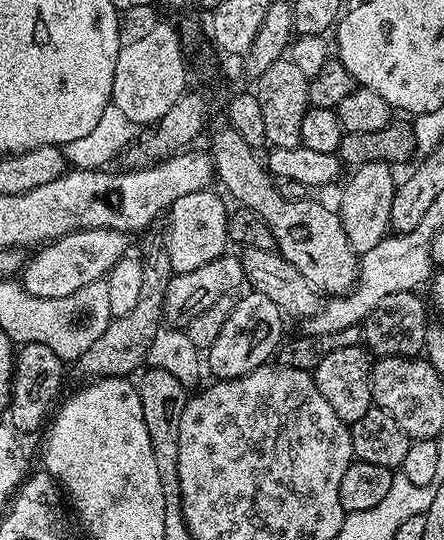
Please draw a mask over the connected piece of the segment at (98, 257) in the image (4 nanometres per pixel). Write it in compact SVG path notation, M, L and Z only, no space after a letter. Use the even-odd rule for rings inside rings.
M77 229L75 233L67 233L57 239L57 241L49 241L43 247L35 250L36 257L29 256L26 264L22 270L22 284L26 291L30 291L30 295L38 295L42 299L62 299L63 297L73 297L82 287L86 287L95 281L105 280L106 274L114 267L114 263L118 263L129 252L128 241L130 241L129 234L119 233L113 229Z

